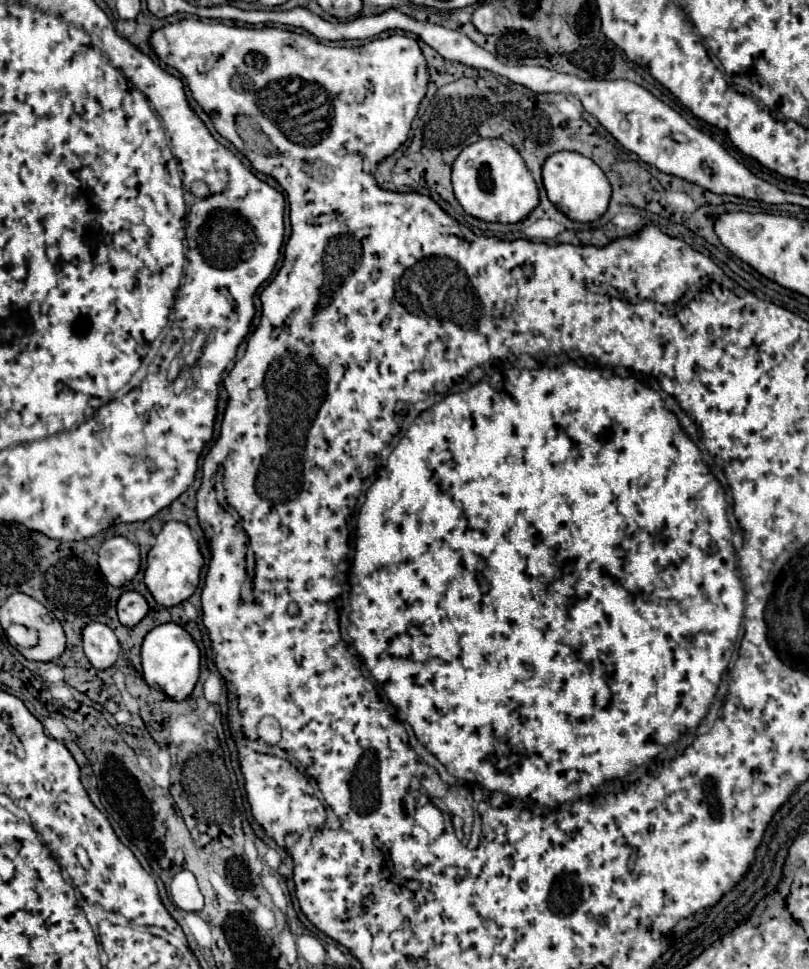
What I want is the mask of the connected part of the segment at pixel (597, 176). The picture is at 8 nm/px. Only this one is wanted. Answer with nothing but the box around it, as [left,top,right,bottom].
[542,151,612,223]

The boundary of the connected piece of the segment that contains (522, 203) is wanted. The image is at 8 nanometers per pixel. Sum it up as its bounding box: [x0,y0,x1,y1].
[452,139,538,223]

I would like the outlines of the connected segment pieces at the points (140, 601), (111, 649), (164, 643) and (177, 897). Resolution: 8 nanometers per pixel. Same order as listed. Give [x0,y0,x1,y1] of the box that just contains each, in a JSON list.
[[116,591,148,627],[82,623,120,669],[140,623,200,701],[170,871,204,911]]

